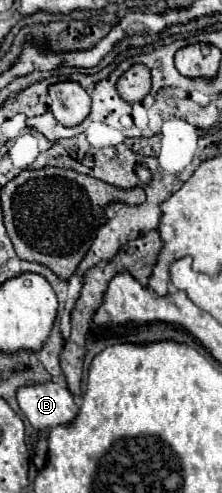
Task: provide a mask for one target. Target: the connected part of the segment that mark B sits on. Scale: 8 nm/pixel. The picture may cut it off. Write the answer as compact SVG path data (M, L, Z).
M56 381L18 389L18 405L36 431L70 425L78 415L74 397L64 385Z

